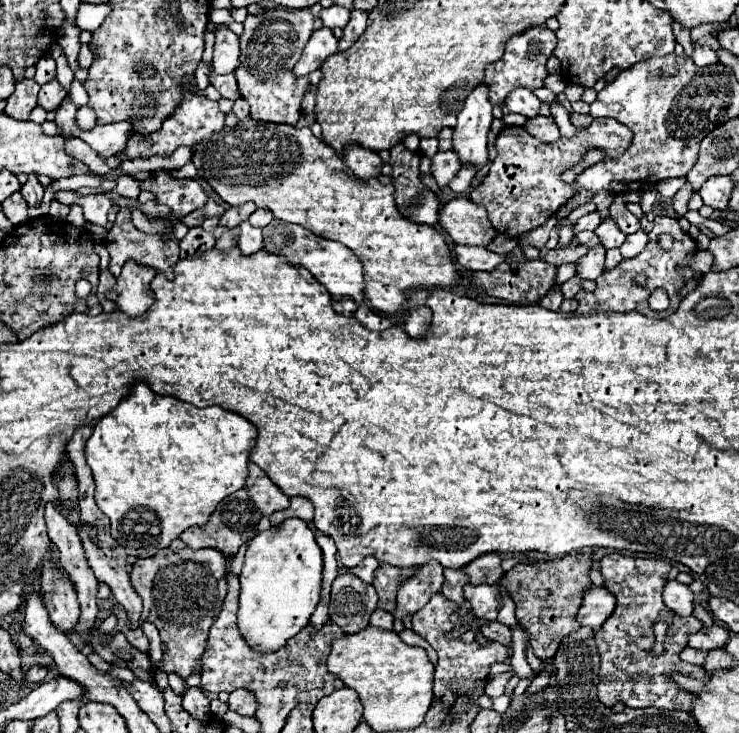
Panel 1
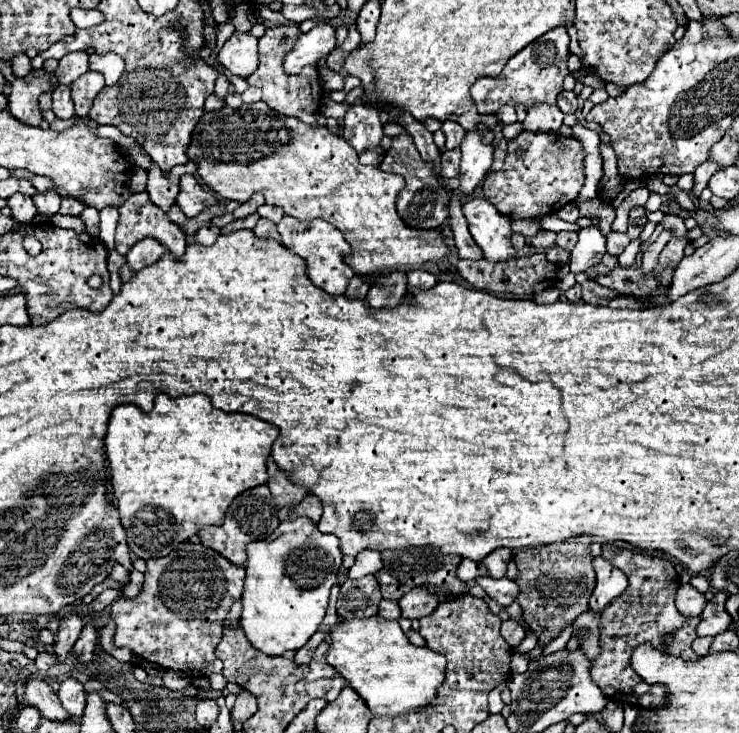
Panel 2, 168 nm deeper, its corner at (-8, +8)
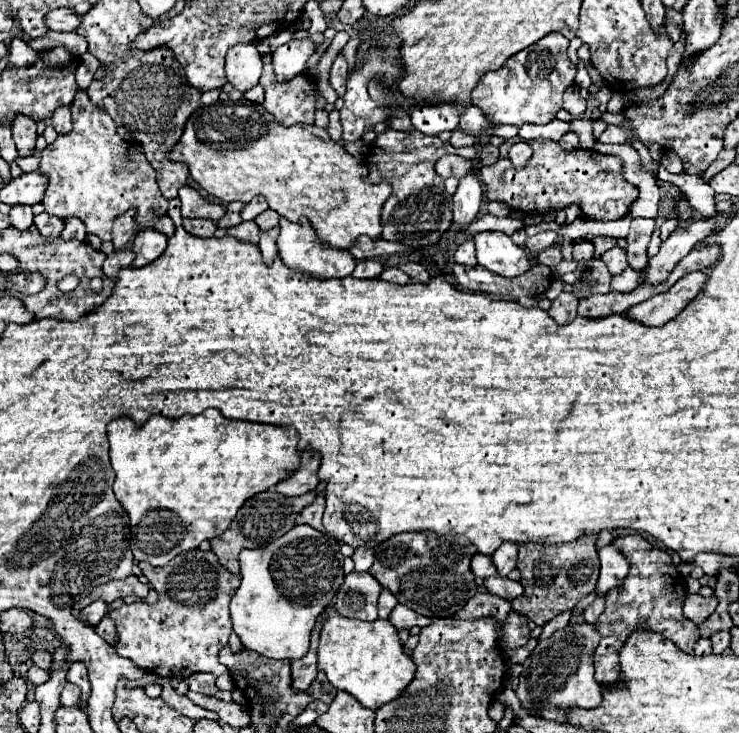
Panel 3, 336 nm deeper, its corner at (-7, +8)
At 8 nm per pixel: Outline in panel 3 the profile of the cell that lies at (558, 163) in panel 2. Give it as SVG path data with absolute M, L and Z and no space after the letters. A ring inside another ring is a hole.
M510 139L502 143L498 161L480 169L480 179L490 201L502 201L512 209L524 211L526 215L558 211L576 203L586 219L614 221L622 219L630 211L630 205L638 199L638 187L624 179L622 163L584 165L584 149L566 153L554 141L530 141L530 145L534 155L522 171L516 171L508 159L508 149L512 147Z

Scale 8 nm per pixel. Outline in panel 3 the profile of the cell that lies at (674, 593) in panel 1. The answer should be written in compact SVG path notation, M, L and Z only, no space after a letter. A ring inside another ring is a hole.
M688 595L686 601L684 601L684 615L694 621L696 625L704 623L712 611L716 609L718 605L718 599L716 595L710 595L710 597L702 597L702 595Z

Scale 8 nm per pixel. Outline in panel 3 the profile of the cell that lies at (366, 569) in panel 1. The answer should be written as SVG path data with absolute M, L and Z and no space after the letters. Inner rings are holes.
M358 547L356 553L352 555L354 569L356 569L356 571L368 571L370 565L372 565L372 559L374 559L374 551L372 551L372 549L368 549L368 547Z

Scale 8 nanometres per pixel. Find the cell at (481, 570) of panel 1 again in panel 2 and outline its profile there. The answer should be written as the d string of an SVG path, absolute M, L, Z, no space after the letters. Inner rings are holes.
M501 547L501 549L495 549L493 553L489 553L487 557L485 557L485 567L487 567L487 571L489 571L489 577L493 577L493 579L501 579L501 577L505 577L505 571L507 571L507 561L513 557L513 551L511 549L505 549L505 547Z

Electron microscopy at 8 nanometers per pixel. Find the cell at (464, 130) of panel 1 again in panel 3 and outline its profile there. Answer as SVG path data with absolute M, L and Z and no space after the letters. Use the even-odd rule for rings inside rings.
M472 171L460 179L458 191L454 193L454 225L456 229L466 229L478 215L482 201L482 187L478 175Z

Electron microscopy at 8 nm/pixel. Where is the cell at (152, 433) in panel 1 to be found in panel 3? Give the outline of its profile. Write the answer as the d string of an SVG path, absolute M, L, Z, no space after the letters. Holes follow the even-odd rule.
M206 409L200 415L184 415L180 419L154 415L144 427L136 427L128 417L120 417L108 425L108 441L110 461L116 473L114 493L130 515L130 549L136 561L146 561L154 567L162 567L176 555L192 551L202 541L224 533L244 501L268 491L300 467L296 429L232 421L222 417L216 409Z

